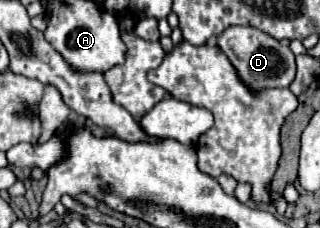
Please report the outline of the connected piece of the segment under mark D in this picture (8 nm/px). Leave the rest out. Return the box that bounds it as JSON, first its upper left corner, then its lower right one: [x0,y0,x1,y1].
[218,26,296,90]

